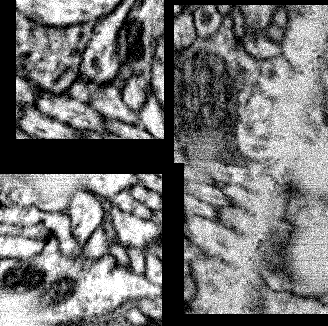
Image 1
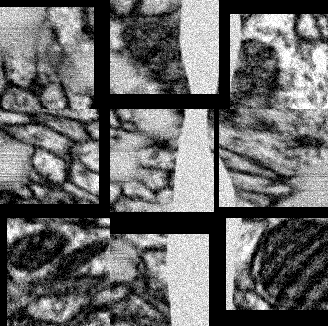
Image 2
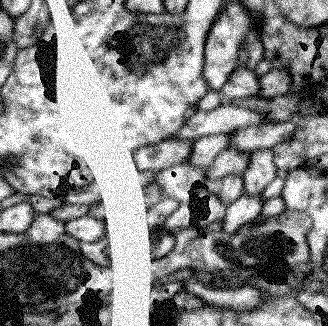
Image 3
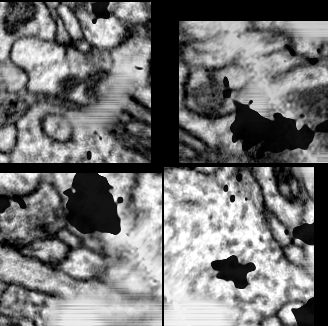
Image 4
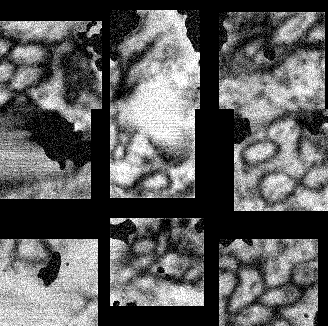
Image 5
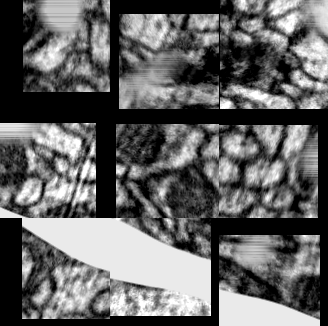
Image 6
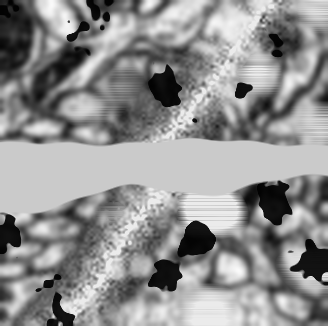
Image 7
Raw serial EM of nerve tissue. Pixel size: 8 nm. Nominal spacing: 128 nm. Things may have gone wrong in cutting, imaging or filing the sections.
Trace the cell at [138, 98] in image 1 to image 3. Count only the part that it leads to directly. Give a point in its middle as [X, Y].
[246, 82]

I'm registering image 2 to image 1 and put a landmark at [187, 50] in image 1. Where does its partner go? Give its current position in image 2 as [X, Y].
[160, 23]

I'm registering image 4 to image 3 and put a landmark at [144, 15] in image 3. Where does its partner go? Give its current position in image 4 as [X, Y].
[192, 177]

